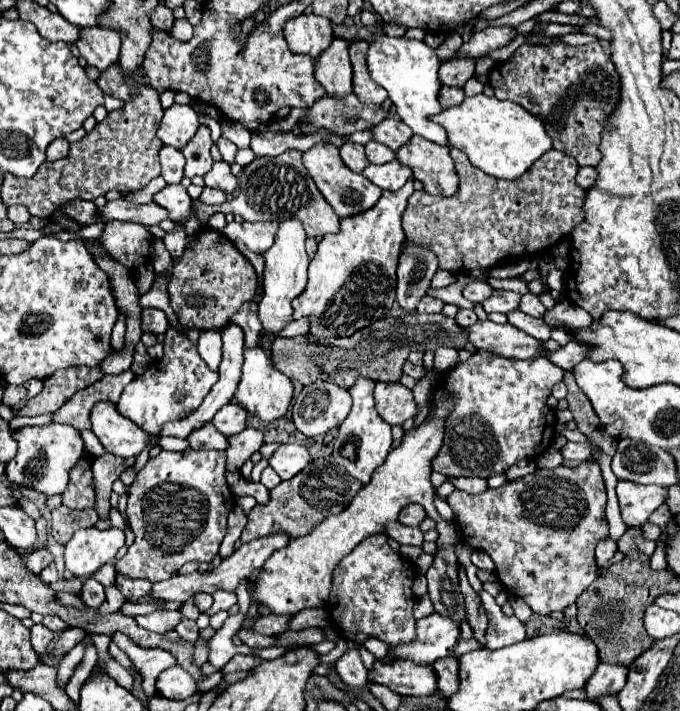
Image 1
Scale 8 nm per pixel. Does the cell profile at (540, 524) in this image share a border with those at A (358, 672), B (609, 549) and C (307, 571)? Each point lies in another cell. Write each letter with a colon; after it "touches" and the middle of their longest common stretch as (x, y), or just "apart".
A: apart
B: touches (596, 547)
C: touches (458, 530)

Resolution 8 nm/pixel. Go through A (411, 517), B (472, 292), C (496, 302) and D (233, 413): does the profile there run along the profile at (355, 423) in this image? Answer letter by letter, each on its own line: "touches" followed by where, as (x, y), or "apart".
A: apart
B: apart
C: apart
D: apart

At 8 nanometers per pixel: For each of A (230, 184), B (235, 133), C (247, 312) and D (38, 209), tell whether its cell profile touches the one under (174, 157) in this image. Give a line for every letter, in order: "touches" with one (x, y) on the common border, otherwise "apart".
A: apart
B: apart
C: apart
D: touches (159, 159)

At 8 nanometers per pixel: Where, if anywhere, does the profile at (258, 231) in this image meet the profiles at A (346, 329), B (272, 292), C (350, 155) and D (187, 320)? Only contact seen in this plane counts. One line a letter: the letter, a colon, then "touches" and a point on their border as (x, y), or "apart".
A: apart
B: touches (273, 239)
C: apart
D: touches (227, 236)

